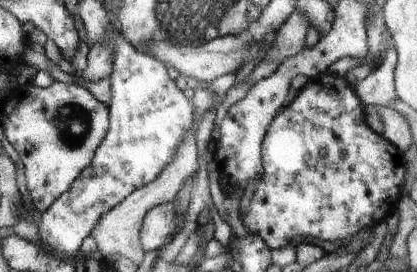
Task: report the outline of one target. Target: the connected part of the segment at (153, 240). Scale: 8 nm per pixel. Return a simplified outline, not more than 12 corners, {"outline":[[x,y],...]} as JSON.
{"outline":[[177,199],[154,207],[142,223],[146,252],[160,250],[181,230]]}

